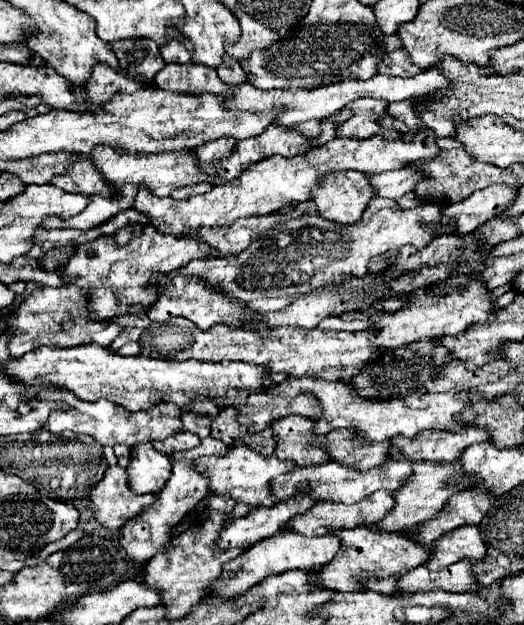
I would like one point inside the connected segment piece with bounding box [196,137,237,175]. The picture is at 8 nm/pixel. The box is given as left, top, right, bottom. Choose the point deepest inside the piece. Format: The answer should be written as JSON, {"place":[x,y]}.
{"place":[209,152]}

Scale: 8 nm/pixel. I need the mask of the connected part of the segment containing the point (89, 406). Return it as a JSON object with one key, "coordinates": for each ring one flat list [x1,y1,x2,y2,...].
{"coordinates":[[44,391,44,395,38,395,36,399,44,399,44,401,66,401,68,405,72,405,70,411,54,411,50,415,50,419,46,421,44,429,50,433,62,433,62,431,74,431,74,433,86,433,90,437,94,437,100,445,118,445,124,443,128,447,134,447,138,443,152,443,152,441,162,441,170,435,176,435,180,431,184,431,184,425,180,421,182,411,176,405,170,403,158,403,156,407,148,409,148,411,128,411,120,405,114,405,112,401,100,399,94,403,88,401,80,401,74,395,64,395,64,391]]}

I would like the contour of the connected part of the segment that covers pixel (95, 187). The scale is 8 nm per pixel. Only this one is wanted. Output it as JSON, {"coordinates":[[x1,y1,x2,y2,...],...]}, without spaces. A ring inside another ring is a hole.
{"coordinates":[[84,155,76,156,76,161,70,165,66,175,58,175,52,179,52,185,70,191,70,193,98,193,112,195,112,189,102,179,102,175,92,167,90,158]]}

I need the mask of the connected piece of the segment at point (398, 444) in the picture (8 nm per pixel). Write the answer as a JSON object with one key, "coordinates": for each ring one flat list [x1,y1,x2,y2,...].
{"coordinates":[[466,427,462,431,422,431,416,439,392,439,386,461,408,459,416,463,452,463,466,447,480,441,488,441,488,431,476,431,476,427]]}

